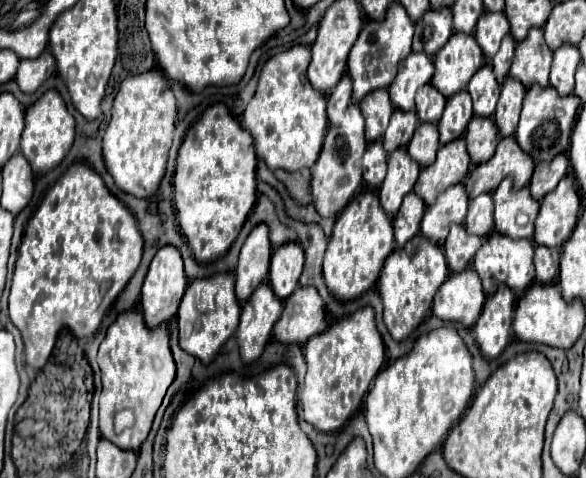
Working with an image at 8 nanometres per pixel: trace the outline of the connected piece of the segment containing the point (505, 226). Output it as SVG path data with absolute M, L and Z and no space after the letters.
M505 178L493 194L495 202L495 230L509 238L533 238L533 224L539 212L539 202L531 198L529 188L519 192L511 190L509 178Z

